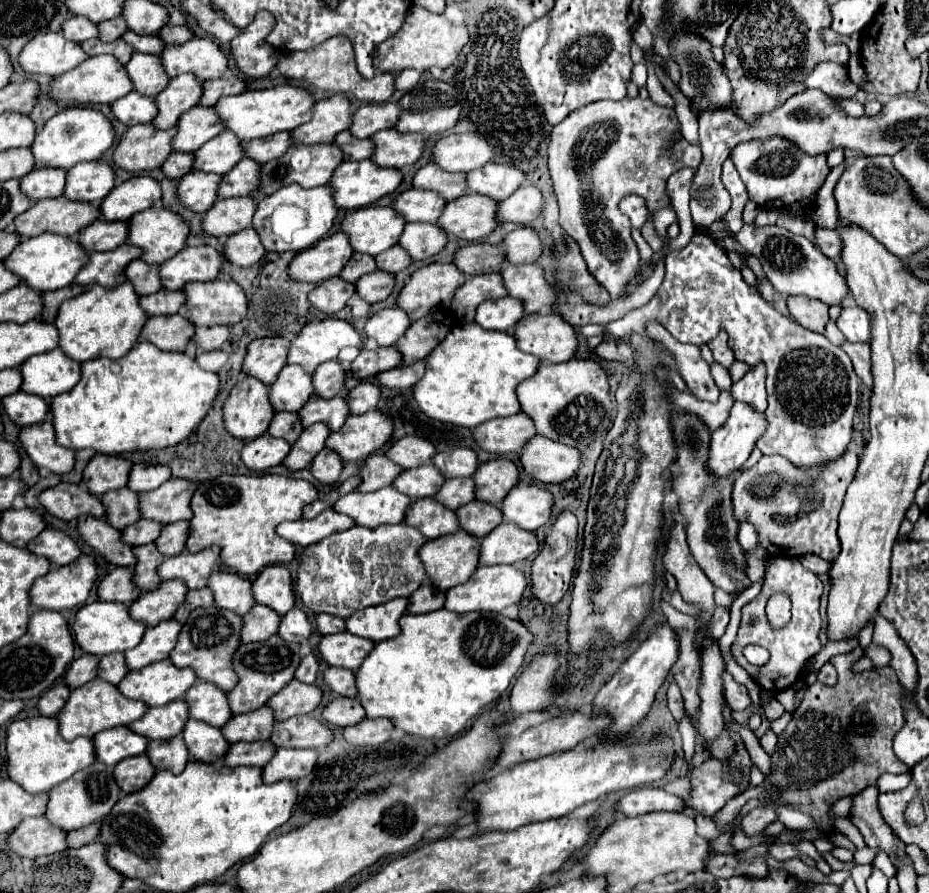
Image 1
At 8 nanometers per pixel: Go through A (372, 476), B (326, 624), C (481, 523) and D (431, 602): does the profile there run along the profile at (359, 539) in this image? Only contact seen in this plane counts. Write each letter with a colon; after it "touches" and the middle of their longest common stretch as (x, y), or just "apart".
A: apart
B: touches (331, 615)
C: apart
D: touches (418, 587)

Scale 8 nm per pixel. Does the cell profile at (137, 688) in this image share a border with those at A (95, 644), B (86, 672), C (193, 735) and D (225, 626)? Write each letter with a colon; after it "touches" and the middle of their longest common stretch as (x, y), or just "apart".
A: apart
B: apart
C: apart
D: touches (183, 668)

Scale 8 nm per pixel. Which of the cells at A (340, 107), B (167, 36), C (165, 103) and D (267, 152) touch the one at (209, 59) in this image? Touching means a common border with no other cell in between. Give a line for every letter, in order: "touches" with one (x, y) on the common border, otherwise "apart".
A: apart
B: touches (178, 44)
C: touches (188, 72)
D: apart

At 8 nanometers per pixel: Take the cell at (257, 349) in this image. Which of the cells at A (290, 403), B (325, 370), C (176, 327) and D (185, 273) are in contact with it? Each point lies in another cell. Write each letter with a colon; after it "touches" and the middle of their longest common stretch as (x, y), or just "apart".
A: touches (278, 375)
B: apart
C: apart
D: apart

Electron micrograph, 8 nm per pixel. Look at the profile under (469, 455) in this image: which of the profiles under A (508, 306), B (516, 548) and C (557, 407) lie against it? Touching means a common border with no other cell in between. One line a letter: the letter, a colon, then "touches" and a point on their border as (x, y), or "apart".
A: apart
B: apart
C: apart

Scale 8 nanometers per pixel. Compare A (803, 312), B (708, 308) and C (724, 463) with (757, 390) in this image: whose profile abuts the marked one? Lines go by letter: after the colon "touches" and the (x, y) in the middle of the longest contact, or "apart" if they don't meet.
A: apart
B: touches (765, 382)
C: touches (750, 404)

